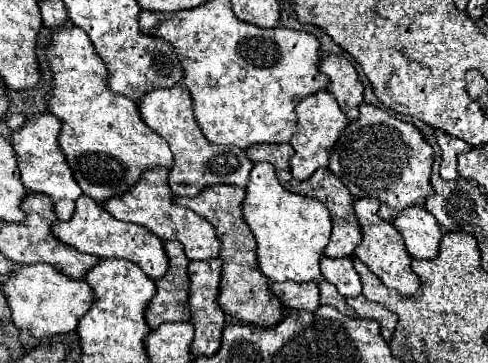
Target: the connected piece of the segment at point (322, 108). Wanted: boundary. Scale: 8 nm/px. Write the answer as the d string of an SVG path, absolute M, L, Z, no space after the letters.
M319 91L315 95L305 97L297 105L297 125L299 131L291 137L291 145L295 149L295 155L291 159L291 173L295 179L303 181L309 179L319 167L327 167L331 159L331 151L341 135L341 131L347 127L347 117L341 111L337 99L329 91Z

